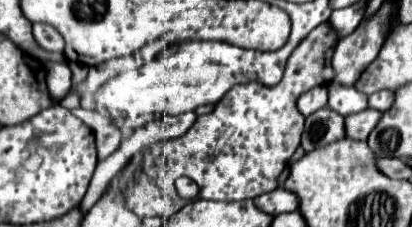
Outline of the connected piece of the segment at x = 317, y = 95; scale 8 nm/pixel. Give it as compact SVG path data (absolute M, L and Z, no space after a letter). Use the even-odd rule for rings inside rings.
M314 87L314 89L310 89L310 91L306 91L304 95L298 97L296 107L298 107L298 111L300 111L304 117L308 117L308 115L312 115L314 111L322 109L322 107L326 105L326 101L328 101L328 91L326 91L326 87Z

